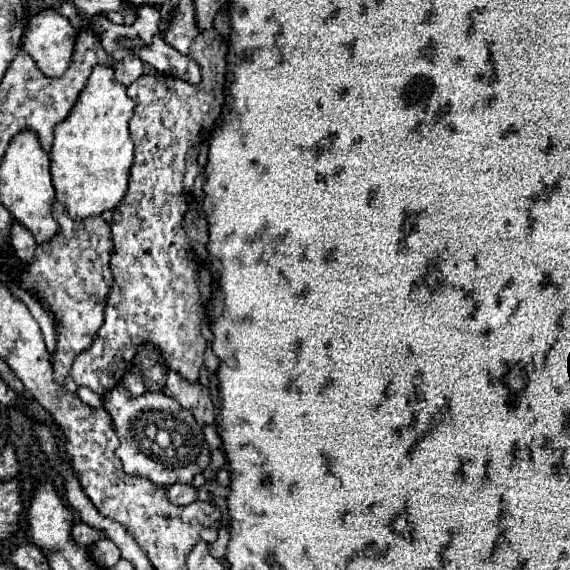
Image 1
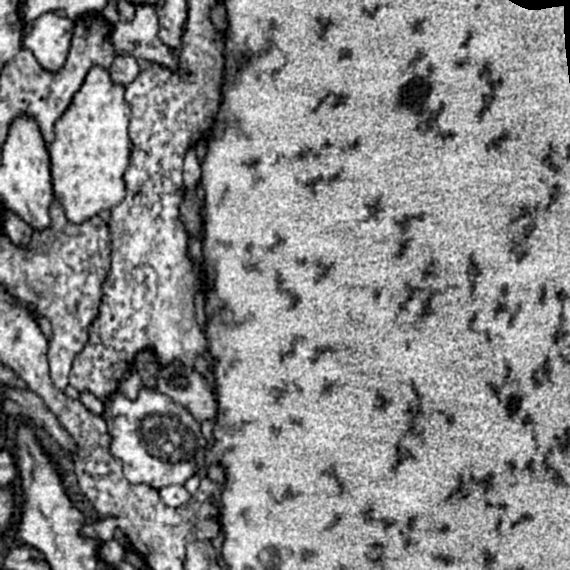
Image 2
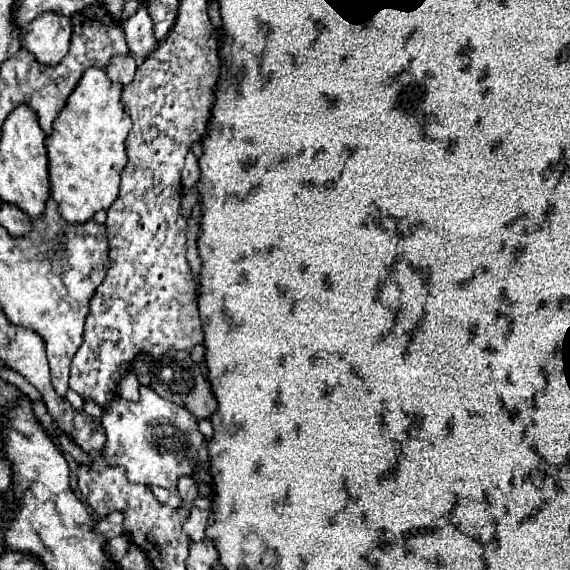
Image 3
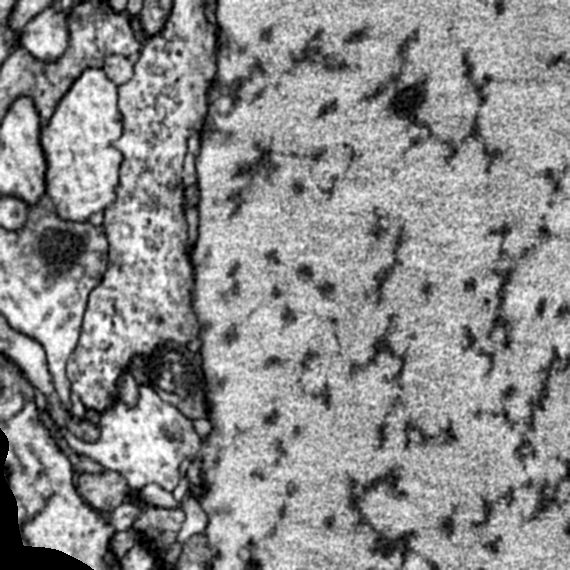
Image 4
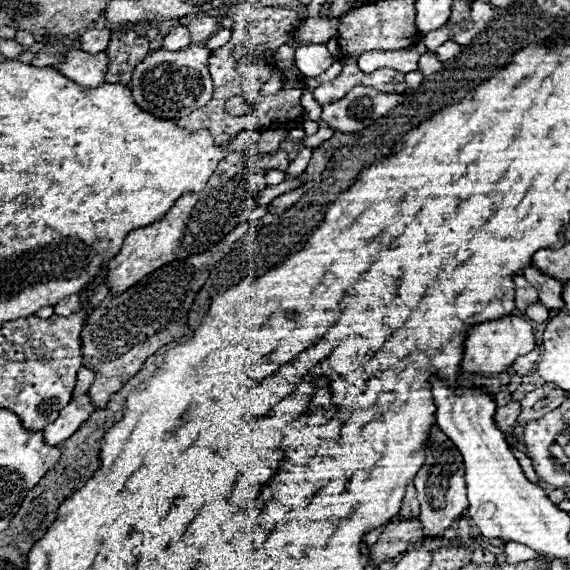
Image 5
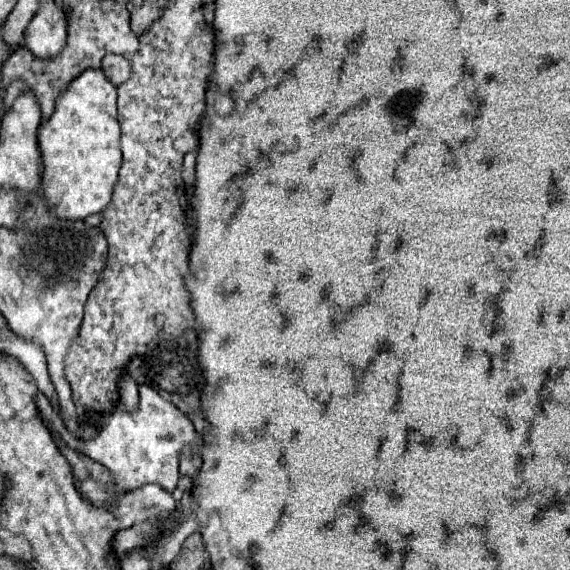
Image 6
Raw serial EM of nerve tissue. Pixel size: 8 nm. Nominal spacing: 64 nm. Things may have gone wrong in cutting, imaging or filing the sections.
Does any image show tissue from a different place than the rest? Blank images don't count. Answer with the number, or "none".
5

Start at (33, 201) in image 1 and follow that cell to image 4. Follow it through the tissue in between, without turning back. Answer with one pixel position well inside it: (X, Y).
(19, 169)

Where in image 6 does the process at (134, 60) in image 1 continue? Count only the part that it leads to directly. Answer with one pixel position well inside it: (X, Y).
(115, 68)

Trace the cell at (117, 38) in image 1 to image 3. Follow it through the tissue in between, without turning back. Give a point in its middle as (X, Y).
(140, 29)

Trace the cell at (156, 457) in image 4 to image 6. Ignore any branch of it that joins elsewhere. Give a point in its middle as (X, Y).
(140, 448)

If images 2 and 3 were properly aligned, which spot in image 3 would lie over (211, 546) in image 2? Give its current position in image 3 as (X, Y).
(211, 546)

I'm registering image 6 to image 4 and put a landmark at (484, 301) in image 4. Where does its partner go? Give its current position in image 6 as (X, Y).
(484, 301)

